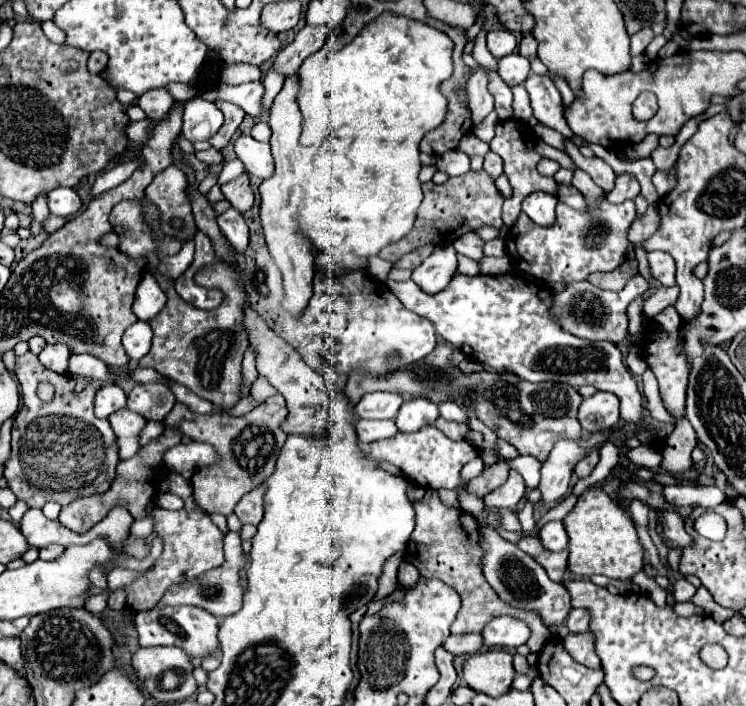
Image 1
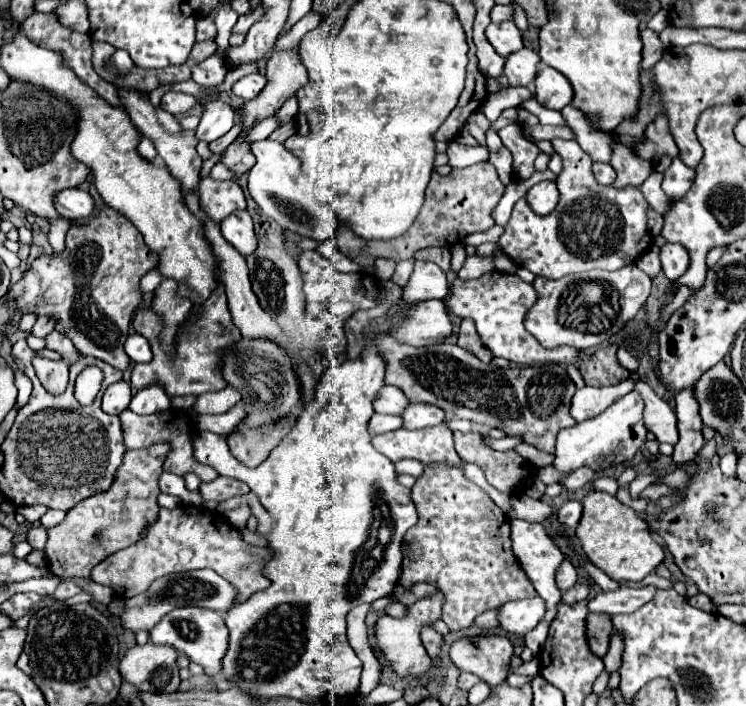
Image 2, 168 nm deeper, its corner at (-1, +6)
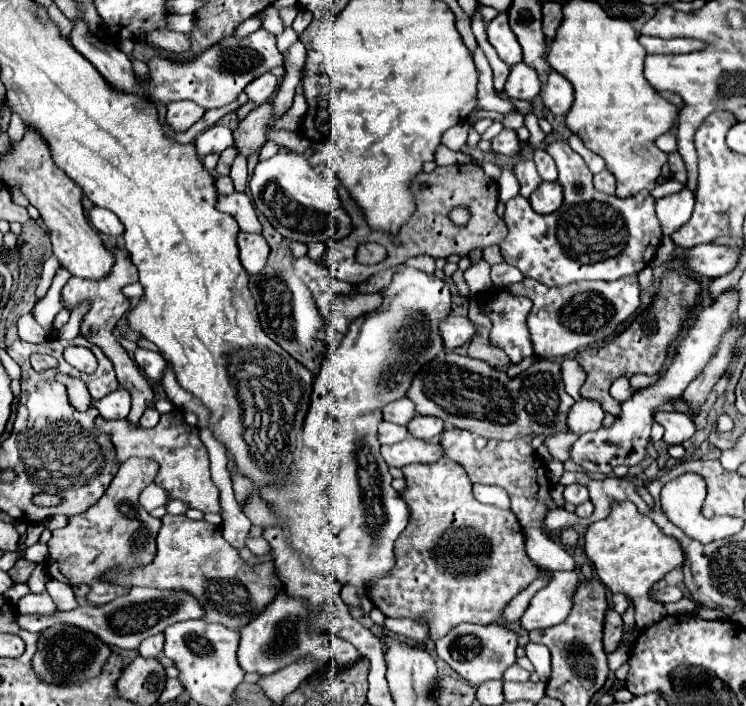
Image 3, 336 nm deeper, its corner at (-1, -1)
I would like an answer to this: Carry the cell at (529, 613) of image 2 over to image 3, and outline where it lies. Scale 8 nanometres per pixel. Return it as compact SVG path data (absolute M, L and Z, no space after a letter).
M559 572L553 580L539 590L525 614L521 616L521 626L531 632L539 628L551 628L567 618L571 610L571 592L579 580L577 572Z

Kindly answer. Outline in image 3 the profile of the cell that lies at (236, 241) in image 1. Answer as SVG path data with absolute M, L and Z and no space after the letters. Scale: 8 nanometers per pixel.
M239 232L237 234L237 248L239 248L239 260L241 260L243 268L247 270L247 274L255 274L265 266L267 256L269 256L269 248L267 248L267 242L261 234Z

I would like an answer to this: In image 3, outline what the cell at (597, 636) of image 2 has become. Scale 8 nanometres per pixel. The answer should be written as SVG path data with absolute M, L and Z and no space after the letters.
M615 610L605 612L605 624L603 624L603 648L607 654L615 652L619 642L623 638L623 620Z

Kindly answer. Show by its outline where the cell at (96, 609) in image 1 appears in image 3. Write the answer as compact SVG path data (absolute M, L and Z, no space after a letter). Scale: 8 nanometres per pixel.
M43 592L43 594L27 594L22 597L16 604L16 612L19 615L39 614L39 616L53 616L59 610L53 604L51 596L47 592Z

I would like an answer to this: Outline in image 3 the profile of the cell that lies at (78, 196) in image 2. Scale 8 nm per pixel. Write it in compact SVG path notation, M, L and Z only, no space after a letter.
M93 206L89 210L89 224L93 228L97 228L97 232L103 232L109 236L121 236L123 234L123 226L119 224L119 218L113 212L103 210L99 206Z

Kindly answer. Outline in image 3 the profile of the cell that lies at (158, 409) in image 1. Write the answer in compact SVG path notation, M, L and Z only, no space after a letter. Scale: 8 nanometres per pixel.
M149 406L147 412L143 412L139 424L141 424L143 428L153 428L153 426L159 422L159 416L161 416L161 414L155 410L155 406Z

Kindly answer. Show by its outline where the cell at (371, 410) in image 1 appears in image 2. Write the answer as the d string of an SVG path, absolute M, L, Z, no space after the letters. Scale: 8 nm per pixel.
M393 385L383 387L379 397L373 401L373 407L377 413L389 413L389 415L401 415L407 405L409 405L407 397Z

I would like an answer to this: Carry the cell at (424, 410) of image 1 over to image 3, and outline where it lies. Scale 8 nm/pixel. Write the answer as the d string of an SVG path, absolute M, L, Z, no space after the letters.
M417 414L409 424L407 430L413 438L423 438L423 440L431 440L435 436L439 436L443 432L445 424L443 420L439 420L437 416L421 416Z

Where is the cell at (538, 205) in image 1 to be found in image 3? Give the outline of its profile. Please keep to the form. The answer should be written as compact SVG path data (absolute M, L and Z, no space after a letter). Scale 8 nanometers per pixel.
M543 182L529 198L533 210L537 214L551 214L563 202L563 190L557 182Z

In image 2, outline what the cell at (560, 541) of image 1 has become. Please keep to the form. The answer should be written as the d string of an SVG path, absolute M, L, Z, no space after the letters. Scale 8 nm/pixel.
M567 501L561 505L561 509L557 511L557 517L559 517L559 523L567 529L571 527L577 527L579 519L581 519L581 513L583 513L583 505L581 501Z

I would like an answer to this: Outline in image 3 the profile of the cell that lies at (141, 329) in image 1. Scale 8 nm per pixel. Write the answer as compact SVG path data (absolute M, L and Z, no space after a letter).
M137 348L137 350L135 350L135 362L137 362L137 366L145 372L147 378L159 382L159 376L163 376L165 358L163 358L161 354L149 352L149 350L143 350L143 348Z

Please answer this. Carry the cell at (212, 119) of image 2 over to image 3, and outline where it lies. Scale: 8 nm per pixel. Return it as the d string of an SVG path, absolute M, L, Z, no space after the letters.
M215 124L215 126L207 128L195 140L195 148L201 156L211 154L211 152L221 152L221 150L229 148L231 144L233 144L233 132L229 126L223 126L223 124Z

